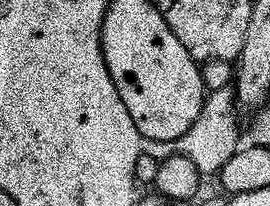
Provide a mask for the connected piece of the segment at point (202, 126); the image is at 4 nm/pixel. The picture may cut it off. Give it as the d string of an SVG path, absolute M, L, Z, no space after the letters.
M232 85L222 87L217 91L209 92L202 103L200 114L191 127L178 139L165 142L152 141L142 135L138 140L140 154L152 155L152 157L162 160L172 154L180 154L197 167L199 174L217 174L222 169L224 163L237 152L240 142L238 142L238 125L234 121L235 95Z

